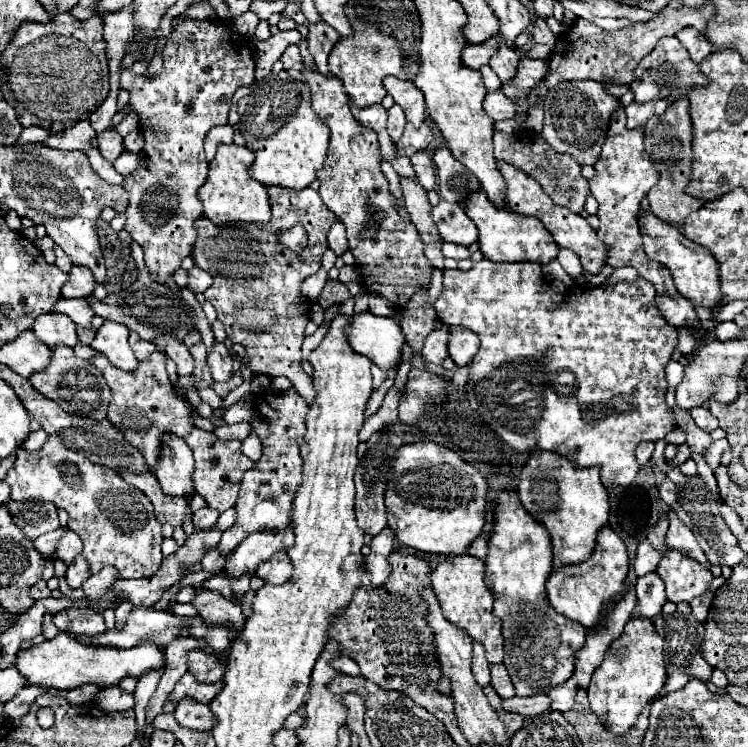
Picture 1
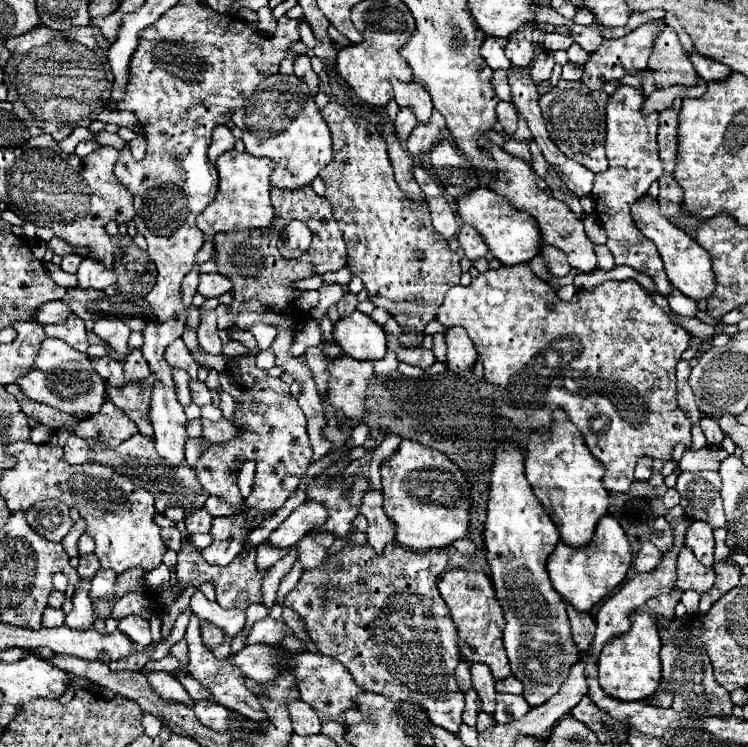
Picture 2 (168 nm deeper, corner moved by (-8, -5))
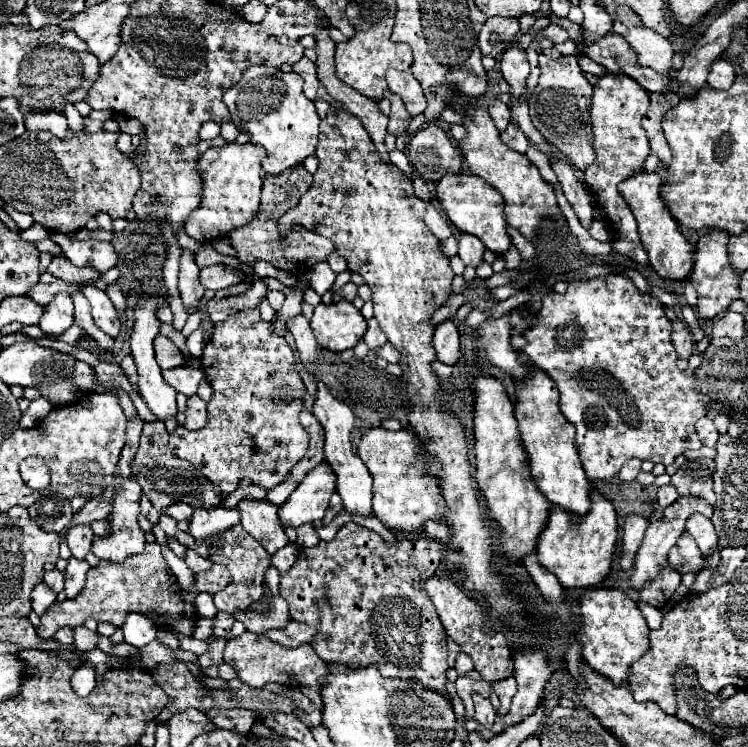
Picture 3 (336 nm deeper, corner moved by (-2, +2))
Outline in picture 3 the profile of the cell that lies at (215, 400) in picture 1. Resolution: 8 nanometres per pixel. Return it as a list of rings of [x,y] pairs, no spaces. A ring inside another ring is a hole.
[[[182,365],[182,367],[176,367],[176,369],[168,369],[168,371],[164,371],[162,375],[164,375],[164,379],[166,379],[176,391],[180,391],[180,393],[192,397],[192,395],[196,395],[196,391],[198,391],[198,383],[202,381],[204,371]]]

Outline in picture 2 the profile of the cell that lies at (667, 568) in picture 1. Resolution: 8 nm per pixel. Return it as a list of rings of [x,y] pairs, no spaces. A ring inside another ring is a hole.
[[[682,548],[678,554],[678,580],[676,588],[682,590],[696,590],[698,594],[704,594],[714,586],[714,568],[706,568],[698,562],[694,552],[690,548]]]

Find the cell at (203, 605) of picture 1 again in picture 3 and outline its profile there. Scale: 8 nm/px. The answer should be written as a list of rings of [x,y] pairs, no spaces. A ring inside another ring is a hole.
[[[288,621],[284,629],[270,629],[264,635],[270,637],[272,641],[282,643],[282,645],[298,647],[302,643],[310,643],[312,637],[314,637],[314,633],[316,633],[314,627],[308,627],[308,625],[298,623],[298,621]]]

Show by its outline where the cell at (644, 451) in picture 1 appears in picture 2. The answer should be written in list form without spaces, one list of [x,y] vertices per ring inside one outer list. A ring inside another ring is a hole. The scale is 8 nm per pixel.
[[[642,458],[634,470],[634,480],[648,480],[652,476],[652,460]]]

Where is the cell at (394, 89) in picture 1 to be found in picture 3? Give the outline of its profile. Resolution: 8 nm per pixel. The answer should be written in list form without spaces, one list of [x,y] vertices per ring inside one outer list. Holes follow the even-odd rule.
[[[388,69],[386,81],[388,81],[390,93],[396,93],[402,97],[402,101],[404,101],[404,105],[412,117],[420,115],[426,109],[426,97],[422,93],[422,87],[410,71]]]

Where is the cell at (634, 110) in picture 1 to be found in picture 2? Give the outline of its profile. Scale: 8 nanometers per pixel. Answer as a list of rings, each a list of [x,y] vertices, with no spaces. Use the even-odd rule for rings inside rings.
[[[700,78],[700,86],[692,86],[692,88],[684,88],[684,86],[670,86],[670,88],[658,88],[654,90],[646,102],[644,102],[644,114],[650,114],[650,112],[662,112],[664,108],[668,108],[676,98],[686,98],[686,96],[692,96],[692,98],[698,98],[702,96],[707,90],[707,82],[704,82]]]

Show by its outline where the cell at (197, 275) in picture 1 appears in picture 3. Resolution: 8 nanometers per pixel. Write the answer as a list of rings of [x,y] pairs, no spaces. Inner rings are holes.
[[[208,265],[208,267],[200,269],[200,283],[204,285],[204,289],[210,289],[210,291],[226,289],[240,281],[242,279],[226,265]]]

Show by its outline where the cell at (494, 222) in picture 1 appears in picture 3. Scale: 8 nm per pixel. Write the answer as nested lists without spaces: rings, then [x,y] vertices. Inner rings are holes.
[[[446,173],[438,181],[436,191],[438,191],[438,199],[440,199],[446,215],[462,233],[476,235],[486,245],[486,249],[494,251],[496,255],[504,255],[512,247],[510,235],[506,231],[508,223],[506,223],[504,209],[502,209],[504,199],[484,179],[480,179],[472,173]]]

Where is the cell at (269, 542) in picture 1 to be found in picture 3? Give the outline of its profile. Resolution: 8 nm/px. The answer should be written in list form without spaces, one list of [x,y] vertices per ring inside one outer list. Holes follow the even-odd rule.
[[[318,465],[312,469],[296,491],[278,507],[280,525],[286,527],[300,527],[304,523],[322,521],[324,513],[330,505],[330,495],[336,489],[336,475],[328,465]]]

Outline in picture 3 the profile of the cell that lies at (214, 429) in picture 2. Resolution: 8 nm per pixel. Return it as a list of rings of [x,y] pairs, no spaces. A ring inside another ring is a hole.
[[[194,395],[188,399],[188,407],[186,407],[186,423],[184,427],[190,431],[196,431],[200,427],[204,427],[208,423],[208,411],[206,411],[206,403]]]

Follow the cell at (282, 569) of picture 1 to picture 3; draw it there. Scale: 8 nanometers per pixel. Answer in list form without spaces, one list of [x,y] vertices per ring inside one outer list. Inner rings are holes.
[[[244,499],[240,501],[242,511],[242,527],[272,555],[276,549],[288,545],[286,533],[280,529],[278,523],[278,507],[270,505],[268,501],[254,501]]]

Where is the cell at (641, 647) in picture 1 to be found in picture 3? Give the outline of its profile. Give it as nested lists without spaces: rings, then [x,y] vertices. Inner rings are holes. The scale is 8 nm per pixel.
[[[620,589],[586,591],[580,595],[580,617],[582,623],[576,631],[576,637],[584,645],[584,661],[614,685],[624,685],[628,681],[632,661],[638,661],[648,651],[650,629],[636,601],[632,601]]]

